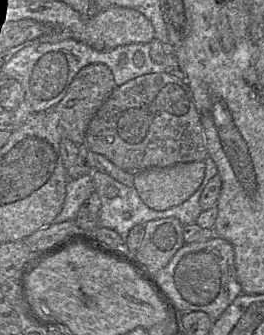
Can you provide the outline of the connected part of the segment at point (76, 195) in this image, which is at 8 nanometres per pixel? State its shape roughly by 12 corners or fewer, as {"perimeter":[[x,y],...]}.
{"perimeter":[[89,174],[69,180],[62,209],[52,223],[74,219],[94,191]]}

